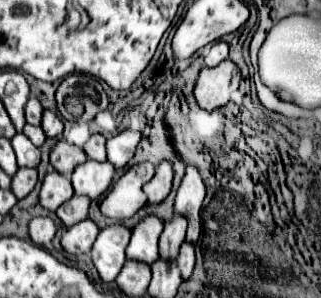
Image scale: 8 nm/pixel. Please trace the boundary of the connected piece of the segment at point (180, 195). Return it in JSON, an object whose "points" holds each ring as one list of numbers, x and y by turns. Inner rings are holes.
{"points":[[187,166,187,172,183,176,183,182,177,190,177,198,175,198,175,214,183,214,189,220,189,228,187,228,187,240,197,242,199,234,201,234,201,206,205,200,207,188,205,182,199,174,197,166]]}

